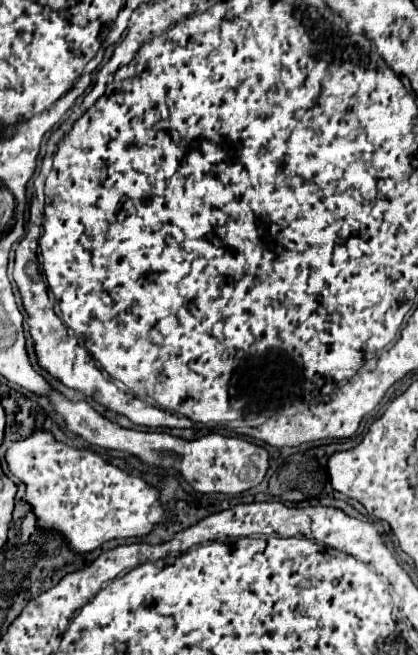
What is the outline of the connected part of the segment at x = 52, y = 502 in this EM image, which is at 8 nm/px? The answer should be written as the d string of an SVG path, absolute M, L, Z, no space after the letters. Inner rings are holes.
M36 430L30 438L18 442L6 452L8 468L28 486L26 500L34 508L40 526L54 528L64 534L68 544L76 552L92 552L106 540L114 538L128 538L128 536L144 536L152 530L154 524L162 520L162 510L158 504L158 490L150 488L142 478L130 476L120 468L104 462L98 454L90 450L76 450L66 448L54 440L50 432Z

